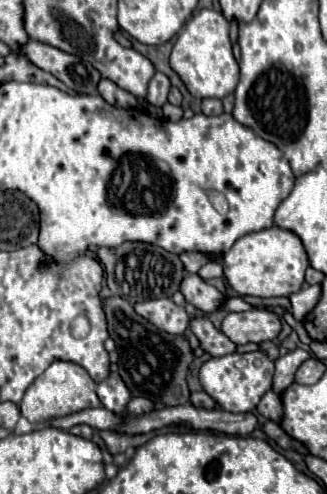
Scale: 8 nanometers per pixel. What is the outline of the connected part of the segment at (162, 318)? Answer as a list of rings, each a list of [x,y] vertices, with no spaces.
[[[171,298],[139,302],[135,304],[135,310],[137,314],[141,314],[145,320],[149,320],[167,334],[183,334],[189,326],[187,312],[181,306],[177,306]]]

